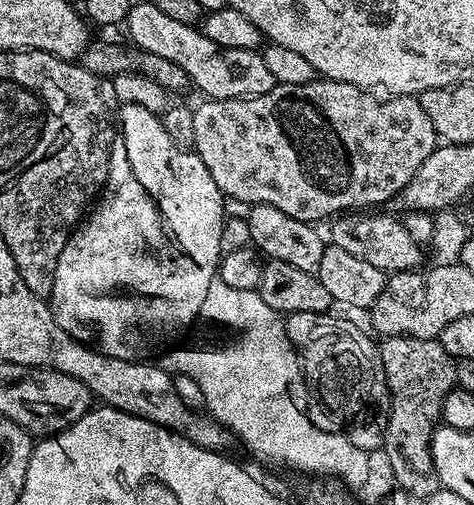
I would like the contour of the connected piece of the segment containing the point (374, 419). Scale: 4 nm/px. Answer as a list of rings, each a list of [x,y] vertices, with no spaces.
[[[296,312],[285,315],[284,321],[306,378],[306,413],[312,424],[324,432],[344,435],[361,450],[381,447],[388,424],[390,393],[379,343],[374,343],[375,339],[356,323],[337,318],[334,312]]]

